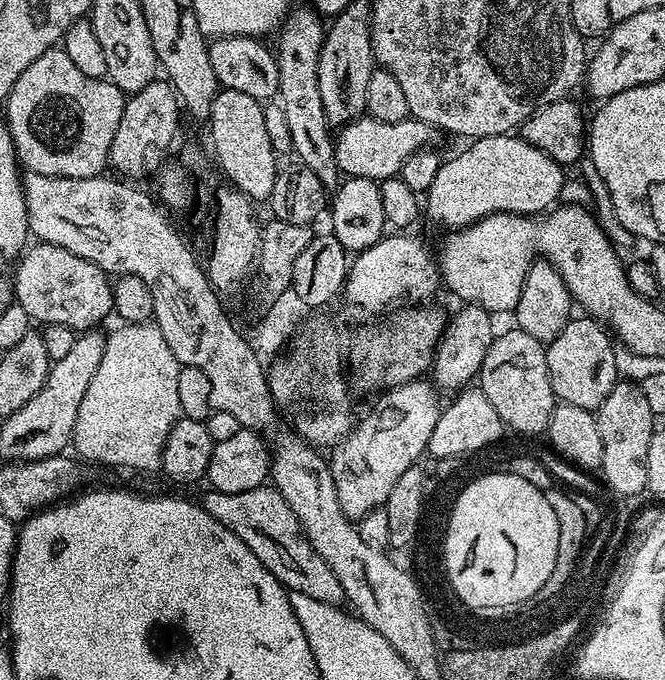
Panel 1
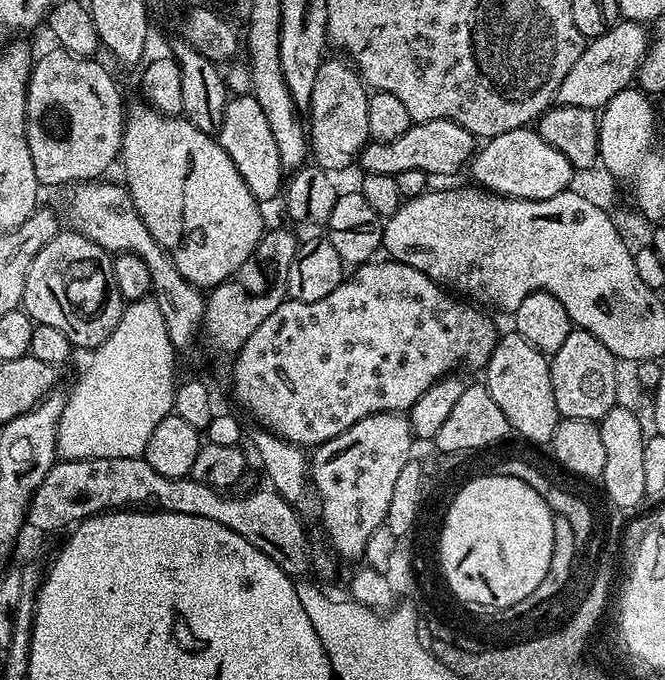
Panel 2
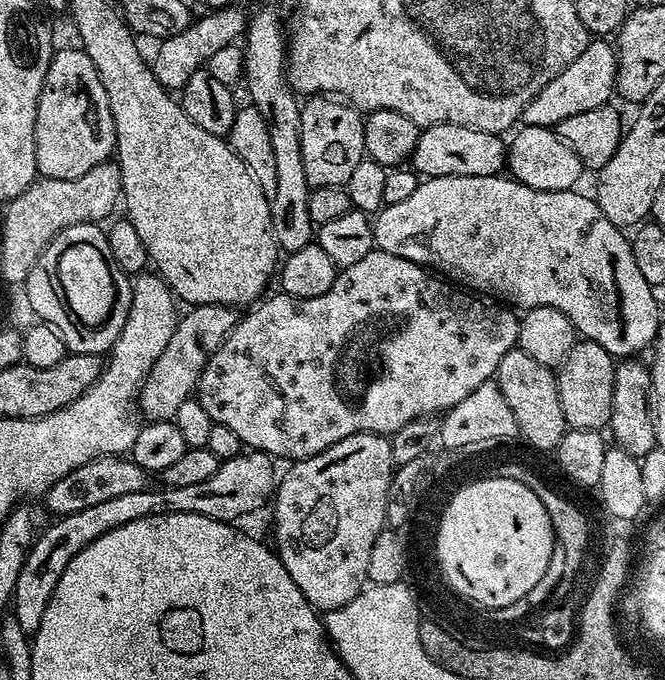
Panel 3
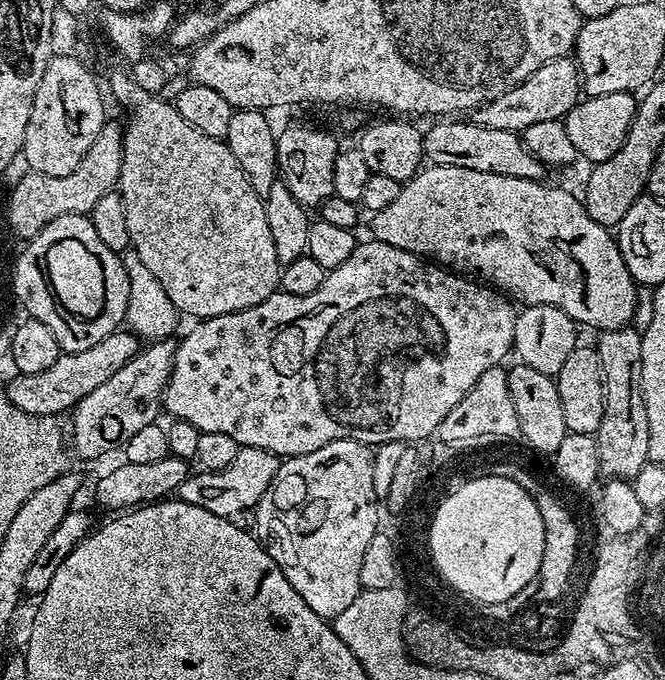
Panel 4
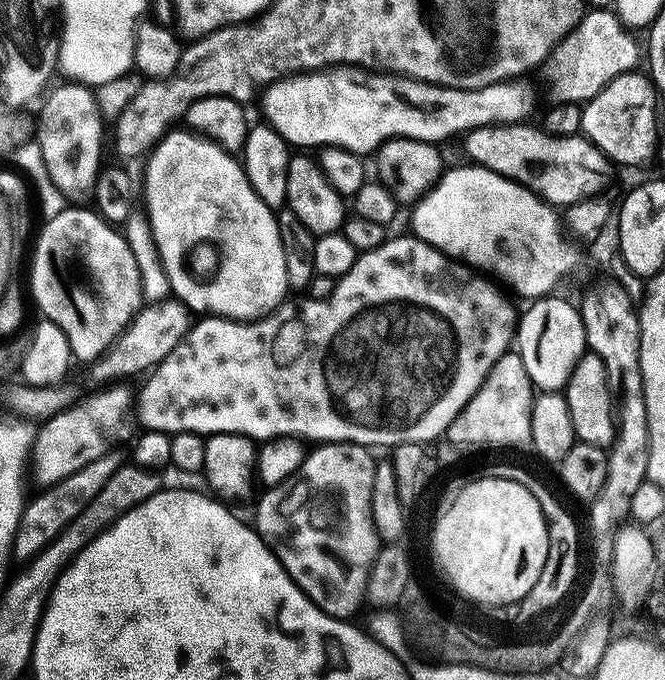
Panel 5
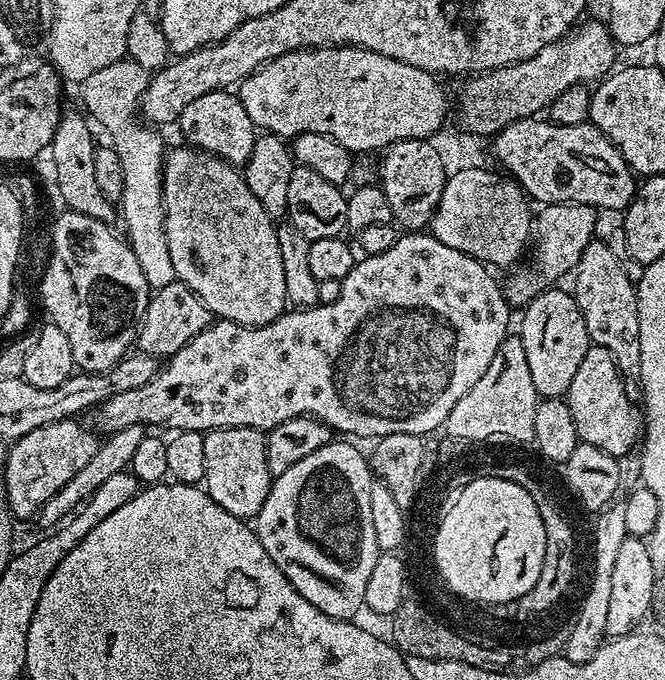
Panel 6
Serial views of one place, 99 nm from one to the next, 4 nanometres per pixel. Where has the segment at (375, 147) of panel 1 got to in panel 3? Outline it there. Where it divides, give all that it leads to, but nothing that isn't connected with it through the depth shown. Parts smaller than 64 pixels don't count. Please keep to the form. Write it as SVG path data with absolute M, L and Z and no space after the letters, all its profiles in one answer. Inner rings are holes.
M439 124L423 129L412 152L411 167L421 177L499 176L506 168L506 144L497 133Z

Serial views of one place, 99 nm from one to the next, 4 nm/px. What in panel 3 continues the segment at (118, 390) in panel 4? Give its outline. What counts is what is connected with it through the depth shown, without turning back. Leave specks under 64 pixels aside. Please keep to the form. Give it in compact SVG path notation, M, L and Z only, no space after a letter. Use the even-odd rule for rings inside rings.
M198 304L187 309L188 313L179 317L174 334L162 350L162 358L154 362L150 374L144 380L140 389L138 408L141 413L148 415L149 421L175 421L178 406L186 402L197 391L200 375L206 362L222 346L222 342L236 325L238 312L235 307L227 304Z

